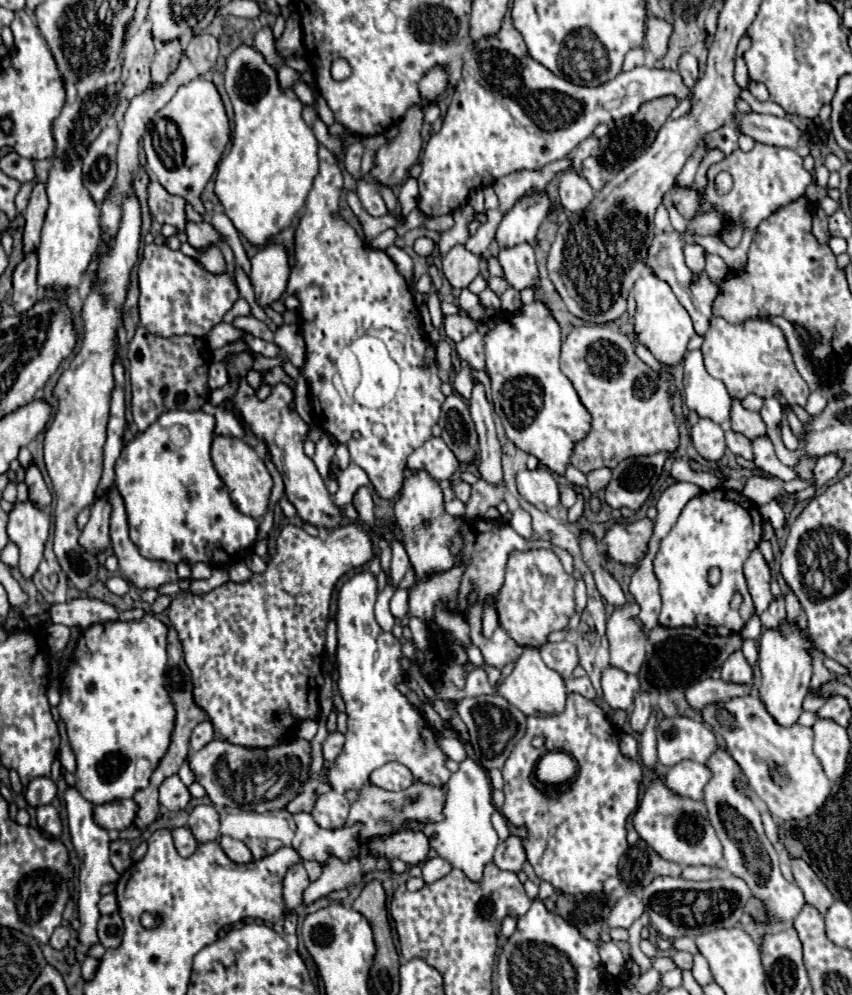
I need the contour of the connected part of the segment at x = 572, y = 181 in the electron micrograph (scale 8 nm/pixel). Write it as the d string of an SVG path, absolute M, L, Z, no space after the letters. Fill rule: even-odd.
M564 172L560 176L560 202L564 212L582 212L594 200L594 190L578 174Z

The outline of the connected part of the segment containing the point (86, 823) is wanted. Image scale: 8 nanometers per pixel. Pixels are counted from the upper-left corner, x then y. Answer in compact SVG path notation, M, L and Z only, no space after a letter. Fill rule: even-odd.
M68 788L66 790L66 810L68 810L68 826L70 826L70 834L72 834L72 842L76 848L76 854L82 862L80 868L80 892L78 892L78 918L82 922L80 930L78 930L78 948L76 948L76 958L82 962L86 958L86 952L92 944L98 942L98 934L96 934L96 924L100 920L100 912L98 912L98 900L100 900L100 886L104 882L116 882L118 880L118 872L112 868L110 864L110 838L108 832L104 828L100 828L94 818L92 818L92 802L84 800L80 796L80 792L76 788Z

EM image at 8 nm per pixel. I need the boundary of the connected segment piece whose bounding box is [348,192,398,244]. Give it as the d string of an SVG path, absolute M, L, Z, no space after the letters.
M348 192L348 204L350 204L352 212L356 214L356 218L360 220L360 224L362 224L366 244L370 244L386 228L396 228L396 224L398 224L392 214L386 214L386 216L380 216L380 218L368 216L368 212L364 212L364 208L362 208L362 204L360 204L360 200L358 200L358 196L354 192Z

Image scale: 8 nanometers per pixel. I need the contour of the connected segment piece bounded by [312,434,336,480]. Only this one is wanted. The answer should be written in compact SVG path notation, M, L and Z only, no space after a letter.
M322 434L320 442L316 444L316 454L314 454L314 464L320 472L320 476L326 480L328 478L328 472L330 472L330 460L334 456L334 450L336 450L336 440L330 436L330 434Z

